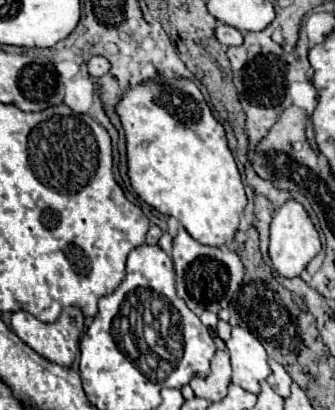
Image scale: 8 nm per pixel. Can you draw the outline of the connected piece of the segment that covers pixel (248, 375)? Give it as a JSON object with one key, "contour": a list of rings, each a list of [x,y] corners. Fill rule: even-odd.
{"contour":[[[233,327],[231,339],[227,341],[227,351],[231,355],[231,381],[245,391],[259,393],[259,381],[267,379],[269,365],[265,347],[259,339],[245,327]]]}

